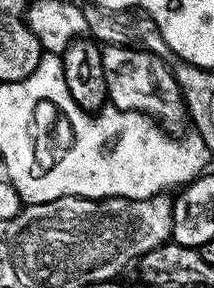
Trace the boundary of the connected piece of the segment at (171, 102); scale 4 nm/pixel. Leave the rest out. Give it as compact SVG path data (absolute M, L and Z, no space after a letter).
M135 45L104 46L102 52L110 106L122 111L140 111L142 115L151 116L171 133L184 130L182 127L185 124L186 108L179 94L175 72L163 64L164 60L160 56Z

